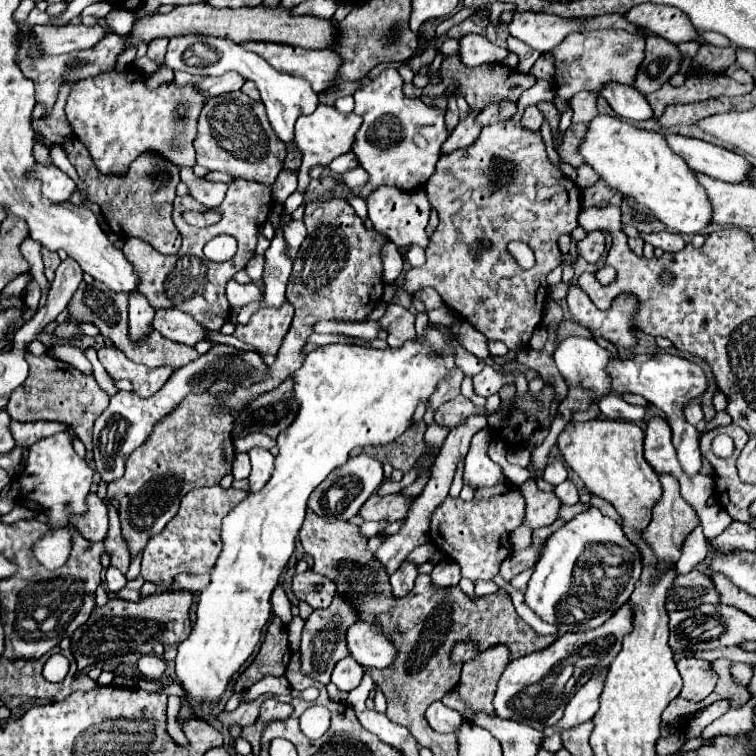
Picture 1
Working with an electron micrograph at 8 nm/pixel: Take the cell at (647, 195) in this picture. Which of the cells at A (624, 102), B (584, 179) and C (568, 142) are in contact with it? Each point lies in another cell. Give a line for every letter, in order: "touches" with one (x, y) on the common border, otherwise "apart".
A: touches (627, 119)
B: touches (592, 169)
C: touches (581, 141)

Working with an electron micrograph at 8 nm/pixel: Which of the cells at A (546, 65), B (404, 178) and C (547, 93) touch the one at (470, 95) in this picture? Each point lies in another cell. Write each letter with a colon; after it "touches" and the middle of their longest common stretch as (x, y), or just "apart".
A: touches (533, 75)
B: touches (409, 96)
C: touches (525, 90)

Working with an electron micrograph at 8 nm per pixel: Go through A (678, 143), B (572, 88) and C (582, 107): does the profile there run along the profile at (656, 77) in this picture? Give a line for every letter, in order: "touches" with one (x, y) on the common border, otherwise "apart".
A: apart
B: touches (641, 62)
C: apart

